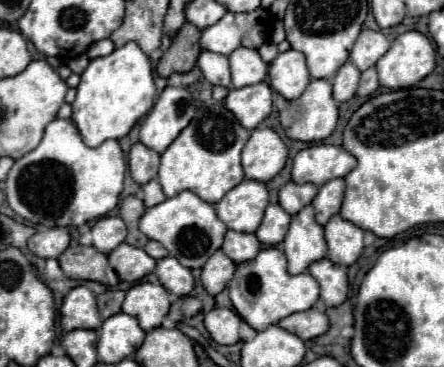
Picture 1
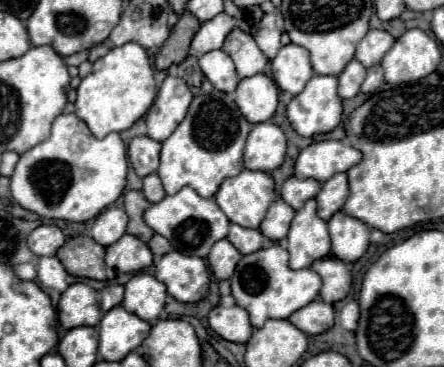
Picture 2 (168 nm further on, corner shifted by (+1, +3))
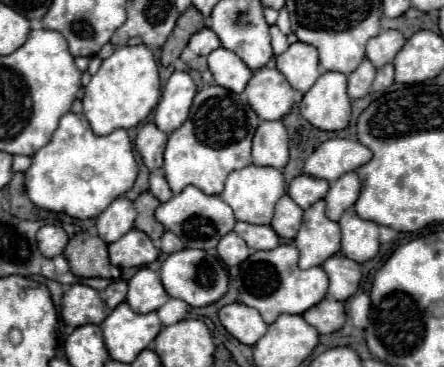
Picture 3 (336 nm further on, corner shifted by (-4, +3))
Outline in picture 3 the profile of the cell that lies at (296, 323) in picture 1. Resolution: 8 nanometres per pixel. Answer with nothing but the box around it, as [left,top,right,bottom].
[302,298,346,334]

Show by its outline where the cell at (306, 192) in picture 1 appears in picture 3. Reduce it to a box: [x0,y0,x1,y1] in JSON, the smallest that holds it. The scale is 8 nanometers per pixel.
[288,174,328,208]

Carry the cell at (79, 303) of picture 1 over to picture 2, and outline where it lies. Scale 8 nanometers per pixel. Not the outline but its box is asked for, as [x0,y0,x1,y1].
[57,282,101,330]

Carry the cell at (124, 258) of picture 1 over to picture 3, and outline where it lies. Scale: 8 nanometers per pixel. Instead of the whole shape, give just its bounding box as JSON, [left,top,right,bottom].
[108,230,158,268]

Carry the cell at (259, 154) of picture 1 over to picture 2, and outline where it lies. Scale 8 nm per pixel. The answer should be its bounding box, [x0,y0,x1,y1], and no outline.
[245,122,285,172]

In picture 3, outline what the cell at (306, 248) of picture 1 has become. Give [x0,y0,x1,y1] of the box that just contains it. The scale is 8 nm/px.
[294,200,340,268]

